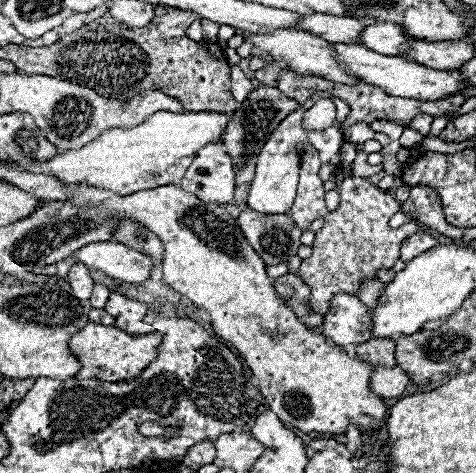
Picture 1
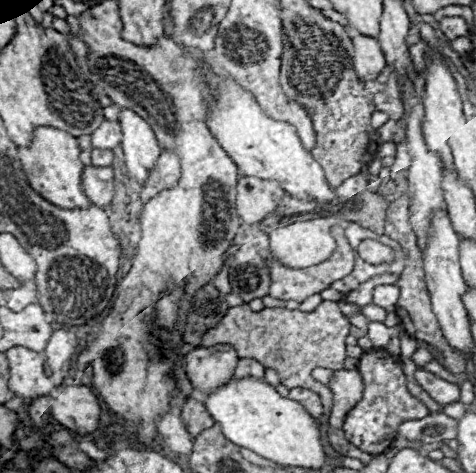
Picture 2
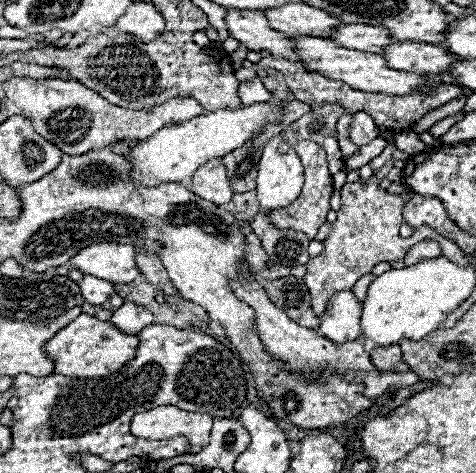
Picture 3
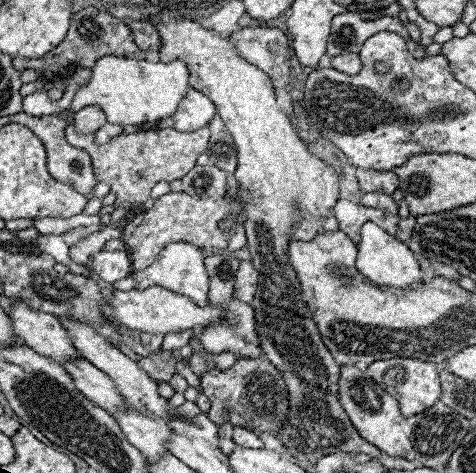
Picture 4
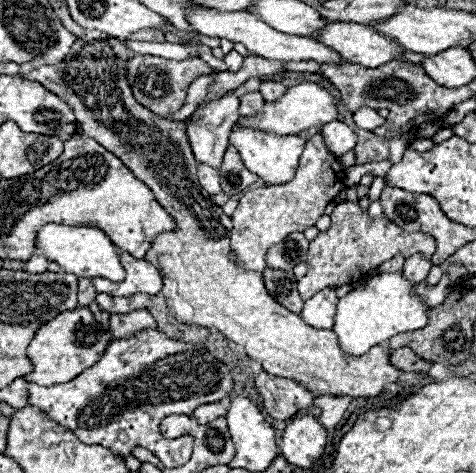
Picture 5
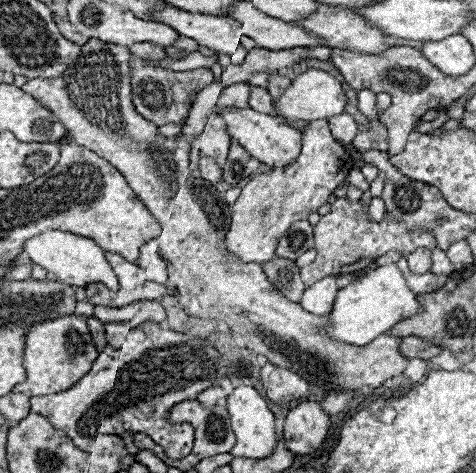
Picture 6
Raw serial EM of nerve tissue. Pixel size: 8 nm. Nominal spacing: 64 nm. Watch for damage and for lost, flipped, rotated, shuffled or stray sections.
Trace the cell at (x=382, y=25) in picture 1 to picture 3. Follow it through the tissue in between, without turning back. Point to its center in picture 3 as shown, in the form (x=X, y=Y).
(x=365, y=38)

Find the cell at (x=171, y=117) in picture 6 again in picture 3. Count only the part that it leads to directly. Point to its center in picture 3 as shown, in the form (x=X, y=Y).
(x=132, y=74)

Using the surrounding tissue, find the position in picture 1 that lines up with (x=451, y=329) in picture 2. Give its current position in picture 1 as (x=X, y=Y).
(x=416, y=86)

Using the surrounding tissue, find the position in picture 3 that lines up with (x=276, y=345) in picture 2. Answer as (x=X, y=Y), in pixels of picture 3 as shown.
(x=359, y=253)

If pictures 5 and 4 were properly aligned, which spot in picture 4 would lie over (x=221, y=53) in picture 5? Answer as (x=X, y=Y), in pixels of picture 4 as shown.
(x=185, y=390)

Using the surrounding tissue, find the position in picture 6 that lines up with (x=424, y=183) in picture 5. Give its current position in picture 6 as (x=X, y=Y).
(x=427, y=173)

